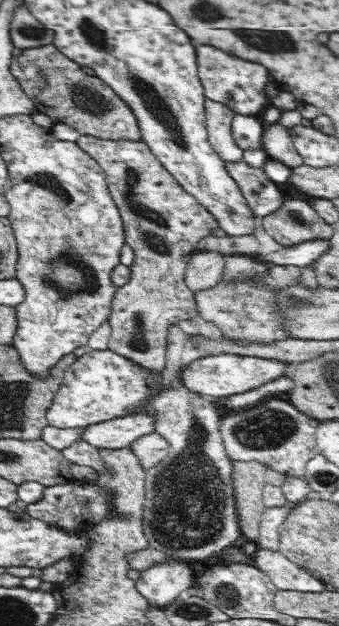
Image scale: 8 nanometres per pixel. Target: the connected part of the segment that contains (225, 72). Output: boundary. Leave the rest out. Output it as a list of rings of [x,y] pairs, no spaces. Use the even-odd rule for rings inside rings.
[[[197,45],[196,56],[198,57],[198,74],[204,87],[204,92],[207,99],[213,100],[217,103],[226,105],[231,112],[236,115],[252,116],[264,113],[270,106],[277,106],[281,112],[297,109],[300,103],[288,96],[288,92],[280,92],[276,97],[268,97],[266,93],[266,84],[269,81],[274,82],[272,78],[268,78],[268,68],[262,64],[253,63],[247,60],[242,60],[236,56],[230,56],[229,53],[222,52],[222,49],[214,48],[210,45]]]

